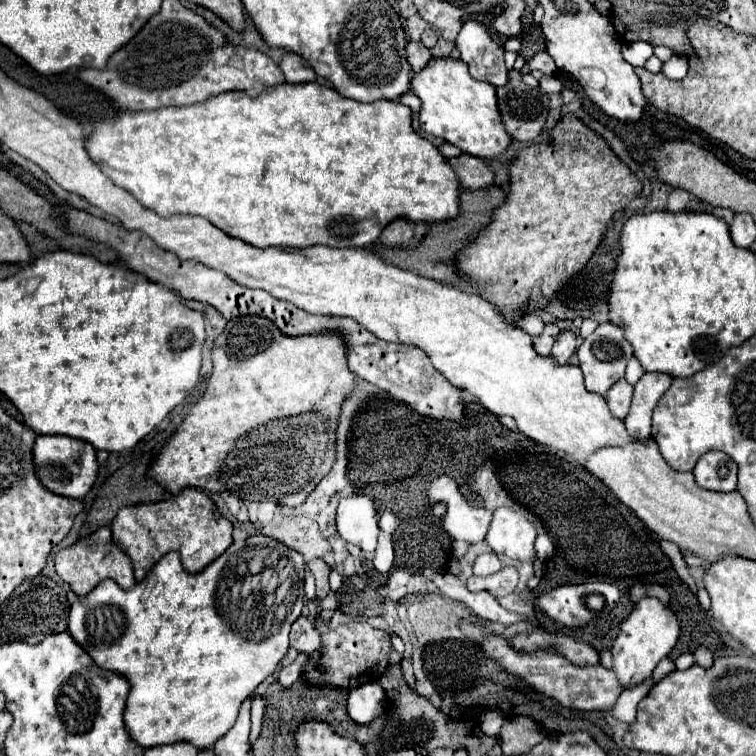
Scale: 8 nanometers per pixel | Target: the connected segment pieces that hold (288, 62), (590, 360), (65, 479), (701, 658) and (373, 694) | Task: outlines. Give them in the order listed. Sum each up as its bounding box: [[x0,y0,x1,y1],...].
[[279,52,317,84],[577,322,633,396],[33,436,99,498],[693,646,713,668],[347,682,385,724]]

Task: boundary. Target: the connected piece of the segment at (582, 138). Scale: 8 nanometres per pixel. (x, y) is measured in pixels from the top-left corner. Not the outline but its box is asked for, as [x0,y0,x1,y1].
[453,114,641,326]

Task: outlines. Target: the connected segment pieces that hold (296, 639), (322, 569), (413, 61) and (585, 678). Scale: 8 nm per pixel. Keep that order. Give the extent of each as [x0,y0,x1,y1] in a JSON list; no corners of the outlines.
[[289,616,321,655],[309,560,331,600],[407,42,431,72],[459,618,623,710]]

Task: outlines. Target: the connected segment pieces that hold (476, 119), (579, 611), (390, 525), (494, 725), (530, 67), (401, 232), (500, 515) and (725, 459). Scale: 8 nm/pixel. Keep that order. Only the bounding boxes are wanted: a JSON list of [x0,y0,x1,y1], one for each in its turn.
[[411,58,511,158],[537,582,619,628],[379,512,397,534],[479,710,503,738],[521,51,558,75],[379,218,427,246],[487,508,535,562],[695,452,737,492]]

